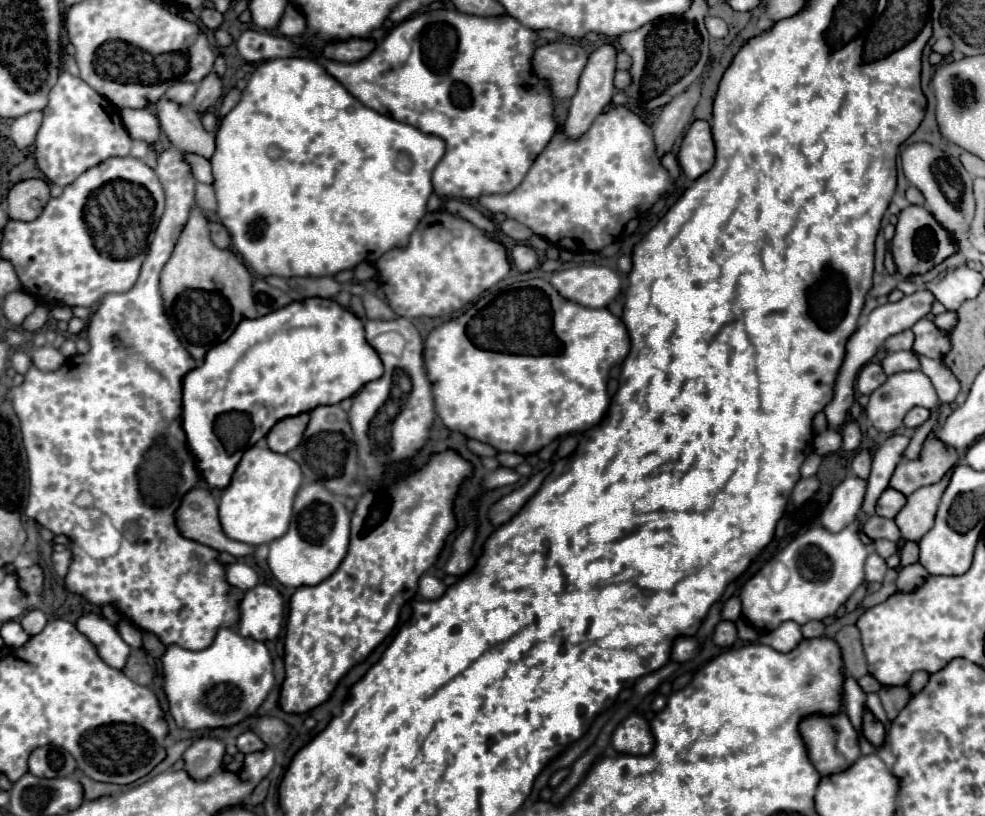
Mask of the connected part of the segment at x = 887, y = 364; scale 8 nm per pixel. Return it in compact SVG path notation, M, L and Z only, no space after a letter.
M891 352L881 360L881 366L883 366L883 372L889 376L901 370L917 370L919 360L913 352Z

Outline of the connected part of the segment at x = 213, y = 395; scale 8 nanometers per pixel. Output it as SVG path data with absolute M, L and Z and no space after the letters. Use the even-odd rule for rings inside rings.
M307 298L267 316L243 320L223 344L217 344L207 352L201 366L193 368L183 378L181 426L201 480L217 490L227 488L243 452L265 438L279 420L311 412L323 404L339 404L381 374L383 364L365 340L363 322L349 310L341 308L335 300Z

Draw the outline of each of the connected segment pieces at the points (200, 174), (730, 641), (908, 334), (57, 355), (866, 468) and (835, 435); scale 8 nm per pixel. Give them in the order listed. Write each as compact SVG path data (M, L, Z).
M185 154L185 160L191 164L191 170L193 170L193 176L197 178L197 182L203 182L203 184L215 182L213 172L211 172L211 162L207 158L195 156L195 154Z
M721 620L713 632L713 642L717 646L723 646L723 648L729 648L737 642L737 628L733 622L729 620Z
M903 330L895 336L891 336L887 342L885 342L885 348L887 350L911 350L913 346L913 332L911 330Z
M43 346L31 354L31 360L33 360L35 368L39 368L43 372L51 372L51 370L57 370L65 362L65 356L57 348Z
M867 450L859 452L851 464L851 472L853 476L859 476L861 480L867 480L869 478L869 472L871 472L871 454Z
M825 430L825 432L817 434L817 436L815 436L815 440L813 440L815 452L817 452L819 456L839 450L839 448L841 448L841 444L843 444L843 438L841 438L841 434L839 434L839 432L835 432L835 430Z

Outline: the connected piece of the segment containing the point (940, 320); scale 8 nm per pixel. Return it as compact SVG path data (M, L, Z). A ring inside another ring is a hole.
M943 312L943 314L939 314L939 316L935 316L935 326L939 326L941 330L951 330L953 326L955 326L955 322L957 322L957 314L955 312Z

